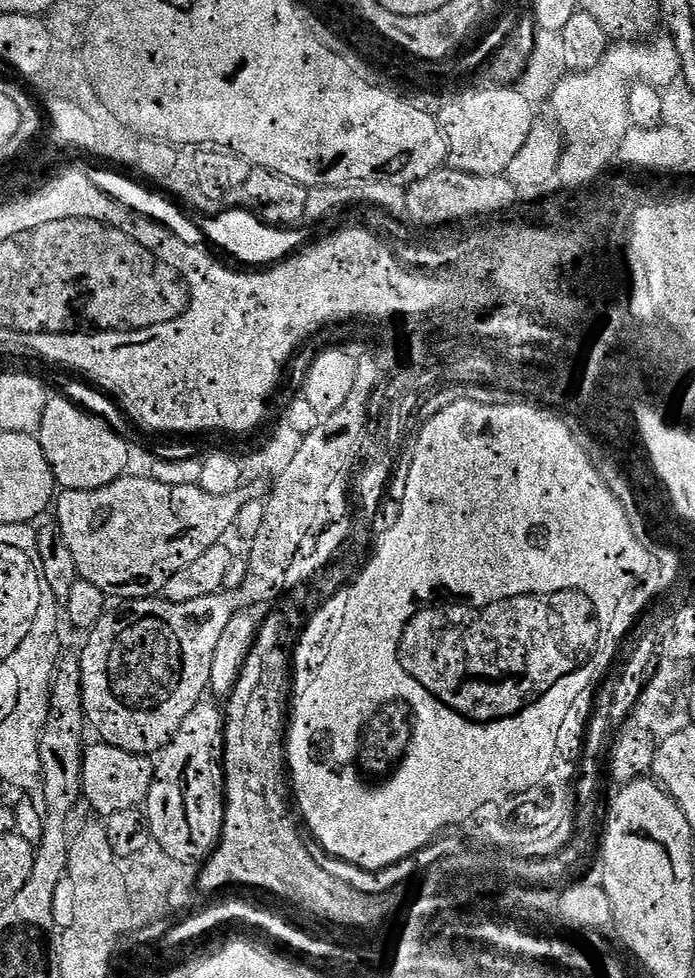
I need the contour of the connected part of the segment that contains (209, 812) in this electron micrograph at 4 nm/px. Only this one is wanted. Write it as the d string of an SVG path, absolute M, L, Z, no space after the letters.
M203 700L196 704L195 708L190 710L190 714L183 719L182 726L176 731L176 736L172 742L168 743L163 749L162 755L155 761L155 778L152 780L150 794L144 803L144 813L149 822L149 830L151 841L159 842L164 852L171 858L179 859L187 866L201 865L212 852L215 851L216 845L220 840L221 830L224 828L224 805L226 803L224 798L224 721L223 711L218 710L217 706L212 704L213 701Z

